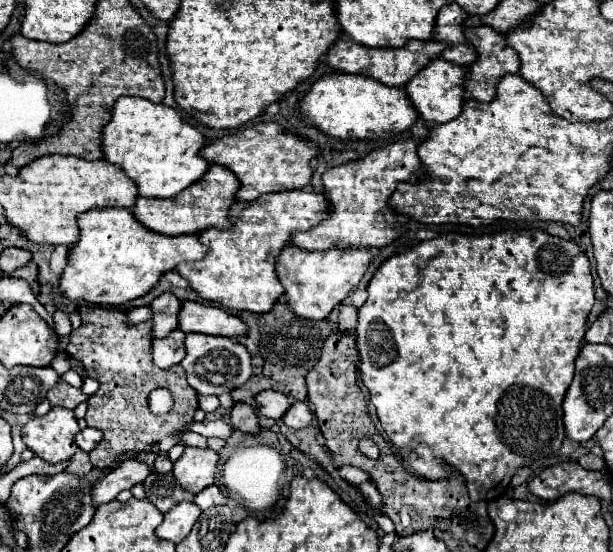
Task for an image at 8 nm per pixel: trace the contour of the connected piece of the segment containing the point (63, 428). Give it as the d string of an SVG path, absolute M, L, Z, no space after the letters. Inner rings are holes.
M52 408L48 414L44 416L34 416L30 418L24 428L22 428L22 440L24 444L36 454L40 456L44 462L48 464L58 464L58 462L66 462L68 458L74 456L74 452L78 450L78 446L74 444L74 436L80 432L78 422L72 414L72 410L66 408Z

